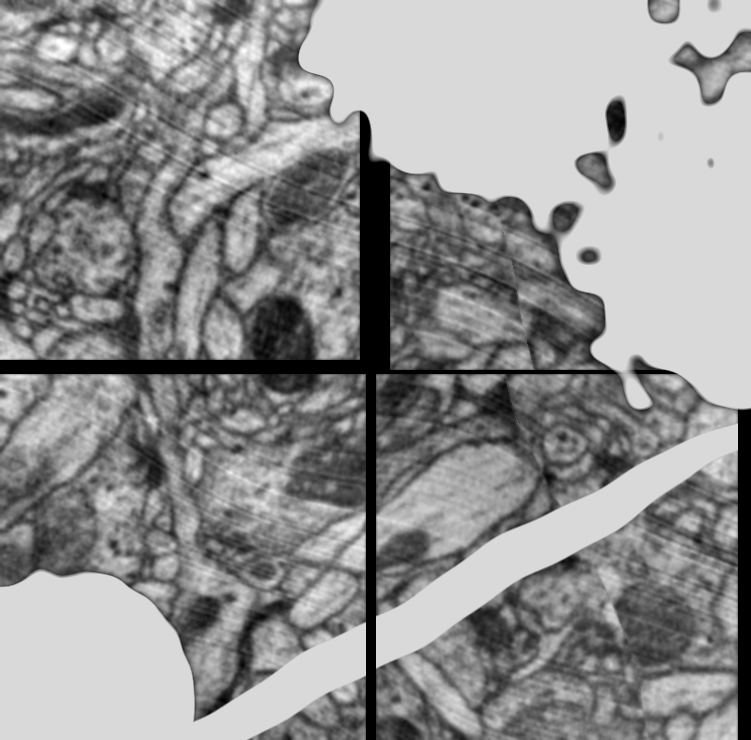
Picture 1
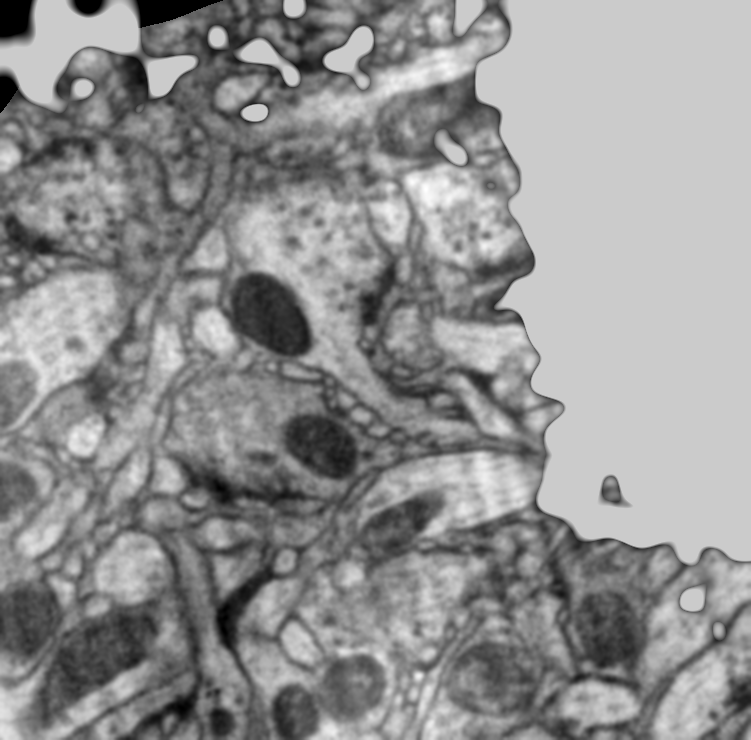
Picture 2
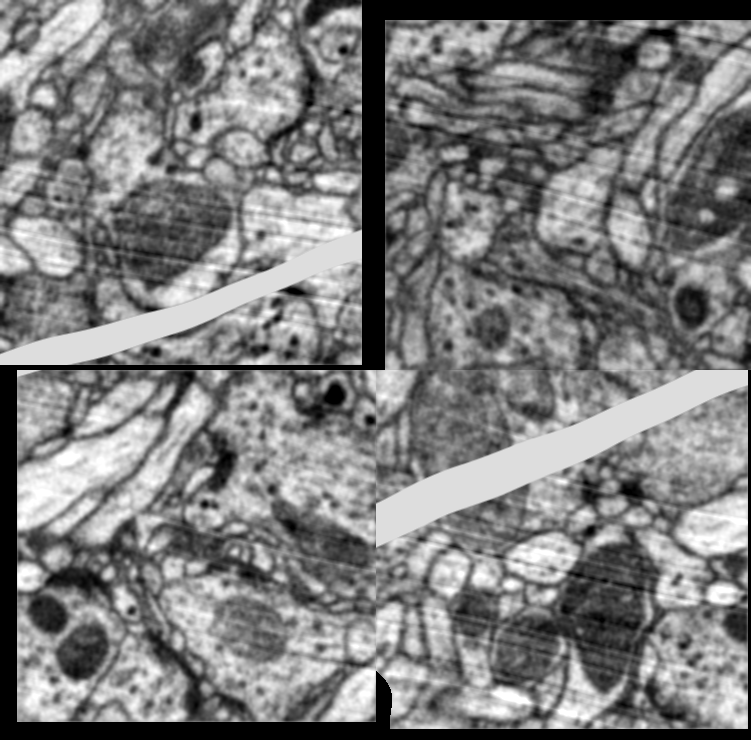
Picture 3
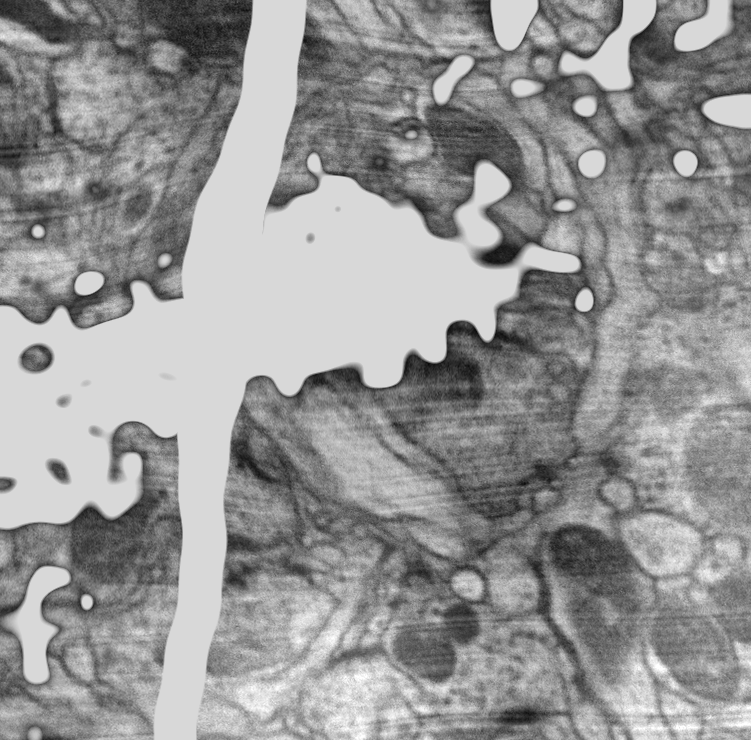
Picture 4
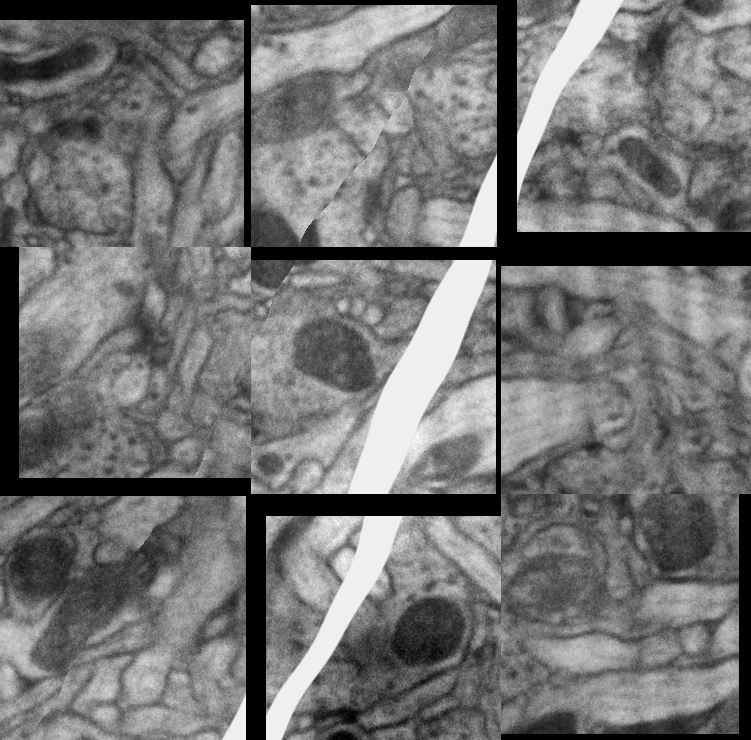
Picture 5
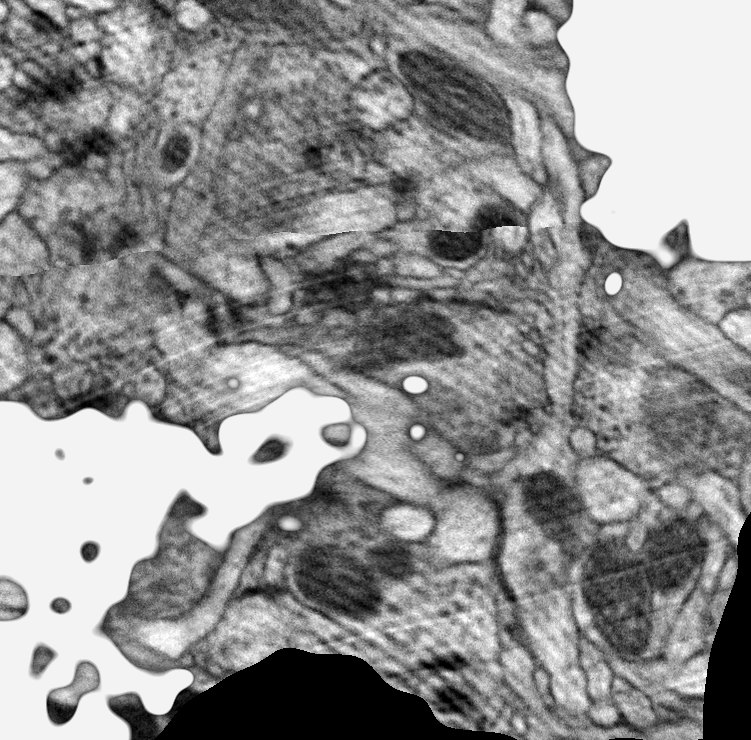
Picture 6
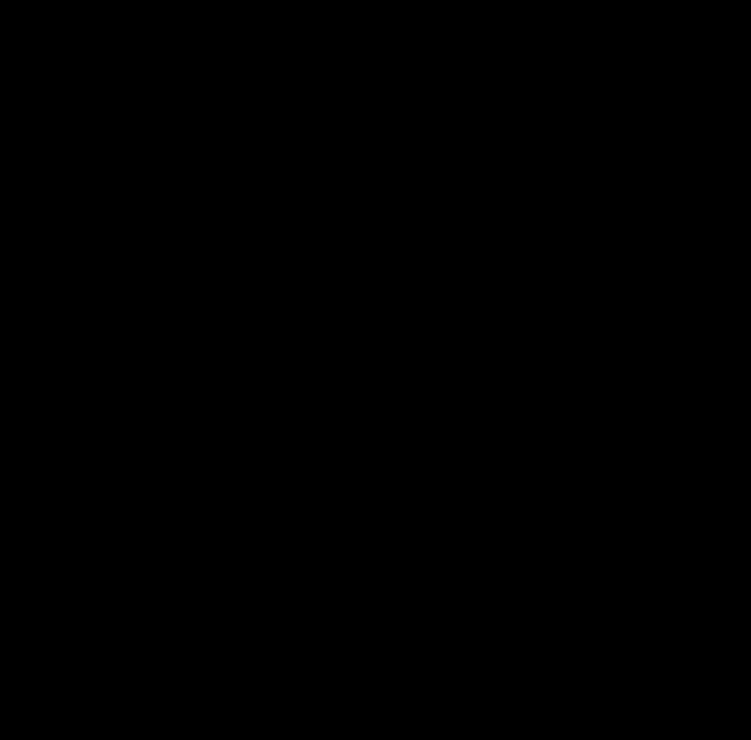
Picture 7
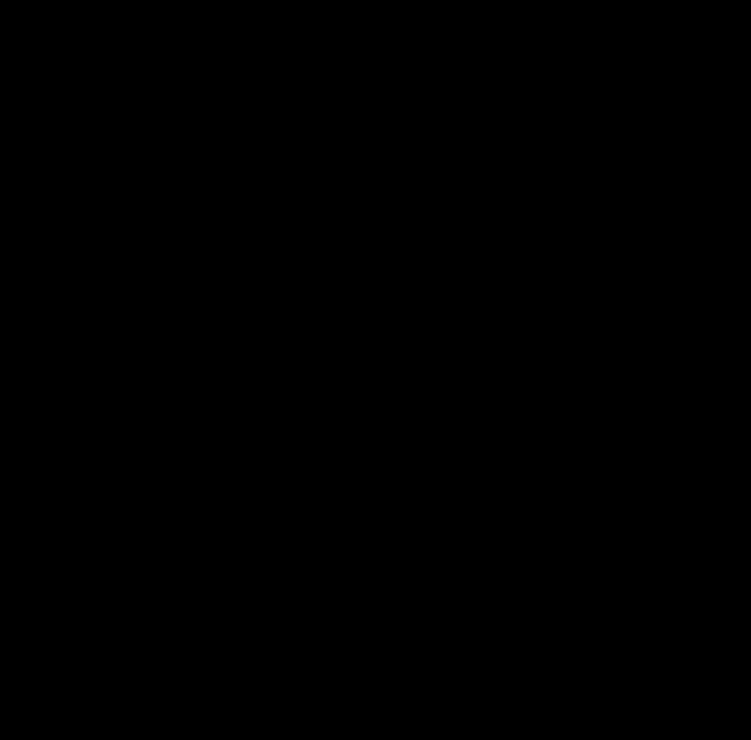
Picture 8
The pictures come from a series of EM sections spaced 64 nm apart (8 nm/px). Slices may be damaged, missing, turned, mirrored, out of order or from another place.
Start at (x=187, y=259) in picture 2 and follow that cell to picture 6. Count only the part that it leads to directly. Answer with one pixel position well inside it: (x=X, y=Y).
(x=525, y=125)

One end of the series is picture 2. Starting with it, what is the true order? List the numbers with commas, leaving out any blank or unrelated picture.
2, 5, 1, 6, 4, 3

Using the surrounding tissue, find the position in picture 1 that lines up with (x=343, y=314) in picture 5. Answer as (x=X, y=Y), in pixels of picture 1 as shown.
(x=346, y=434)

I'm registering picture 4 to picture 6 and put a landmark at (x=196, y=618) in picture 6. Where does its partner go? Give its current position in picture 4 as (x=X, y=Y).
(x=290, y=679)

